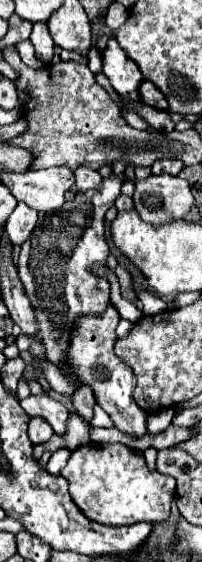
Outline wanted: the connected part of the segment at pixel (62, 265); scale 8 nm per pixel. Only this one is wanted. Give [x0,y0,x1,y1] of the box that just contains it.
[16,175,126,387]

